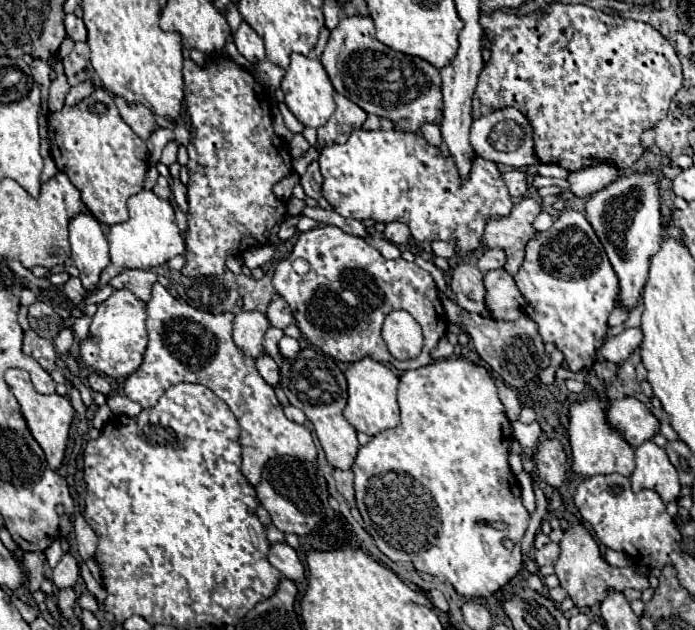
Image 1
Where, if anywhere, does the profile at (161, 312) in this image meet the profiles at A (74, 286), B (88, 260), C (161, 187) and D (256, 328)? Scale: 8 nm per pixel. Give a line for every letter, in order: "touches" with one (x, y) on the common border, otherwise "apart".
A: apart
B: apart
C: apart
D: touches (235, 344)

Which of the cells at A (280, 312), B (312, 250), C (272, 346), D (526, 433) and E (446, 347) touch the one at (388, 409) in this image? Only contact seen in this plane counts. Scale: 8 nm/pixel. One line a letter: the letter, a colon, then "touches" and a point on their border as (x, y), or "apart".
A: apart
B: touches (372, 358)
C: apart
D: apart
E: apart

